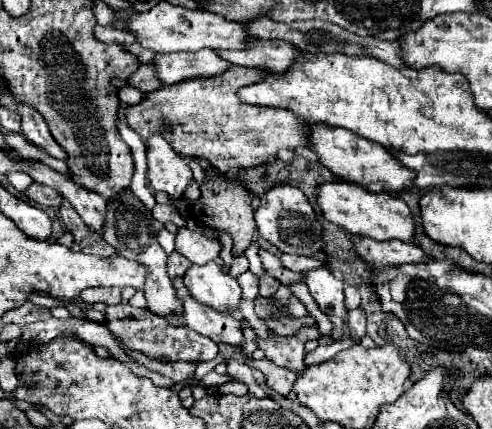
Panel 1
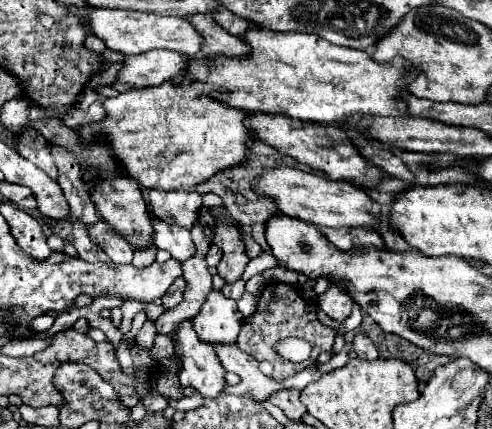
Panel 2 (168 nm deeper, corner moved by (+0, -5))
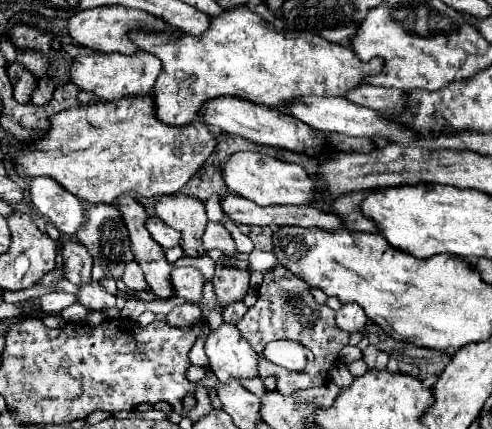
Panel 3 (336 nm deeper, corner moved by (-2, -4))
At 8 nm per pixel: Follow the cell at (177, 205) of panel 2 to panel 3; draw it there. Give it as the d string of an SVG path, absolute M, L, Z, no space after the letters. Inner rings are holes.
M160 196L156 202L156 216L182 234L182 248L188 256L204 254L202 234L208 224L204 202L192 196Z

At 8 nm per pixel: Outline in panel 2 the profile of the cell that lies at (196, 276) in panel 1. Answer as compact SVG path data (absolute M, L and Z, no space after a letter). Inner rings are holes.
M210 291L202 311L194 319L194 327L204 343L236 343L242 327L242 315L236 301L226 299L220 291Z

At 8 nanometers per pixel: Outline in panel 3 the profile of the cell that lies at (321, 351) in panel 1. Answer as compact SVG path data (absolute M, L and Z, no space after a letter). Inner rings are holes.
M354 302L350 304L342 304L340 310L336 312L336 322L338 328L346 330L346 332L360 332L366 326L366 314L360 306L356 306Z

